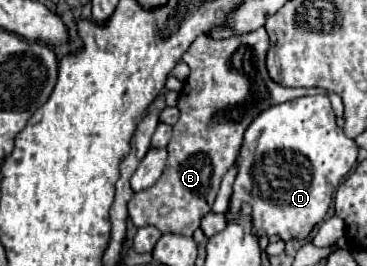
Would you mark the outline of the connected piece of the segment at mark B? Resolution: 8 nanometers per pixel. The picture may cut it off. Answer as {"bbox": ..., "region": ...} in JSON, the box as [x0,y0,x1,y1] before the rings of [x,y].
{"bbox":[129,28,323,236],"region":[[[259,28],[227,40],[211,40],[201,34],[183,54],[181,60],[189,64],[191,74],[179,92],[179,120],[167,146],[169,158],[165,168],[169,170],[163,172],[163,178],[155,186],[133,194],[129,200],[129,218],[137,228],[151,224],[161,232],[193,236],[201,218],[215,202],[223,174],[237,160],[249,122],[269,106],[323,93],[320,88],[283,88],[275,84],[265,68],[267,50],[269,36]]]}

